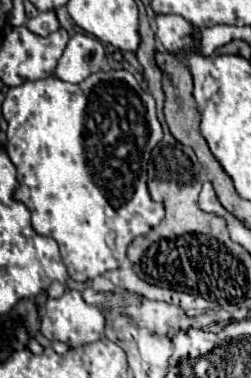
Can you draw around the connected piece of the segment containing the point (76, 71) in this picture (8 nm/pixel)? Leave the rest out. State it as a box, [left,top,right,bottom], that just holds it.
[56,32,106,84]

